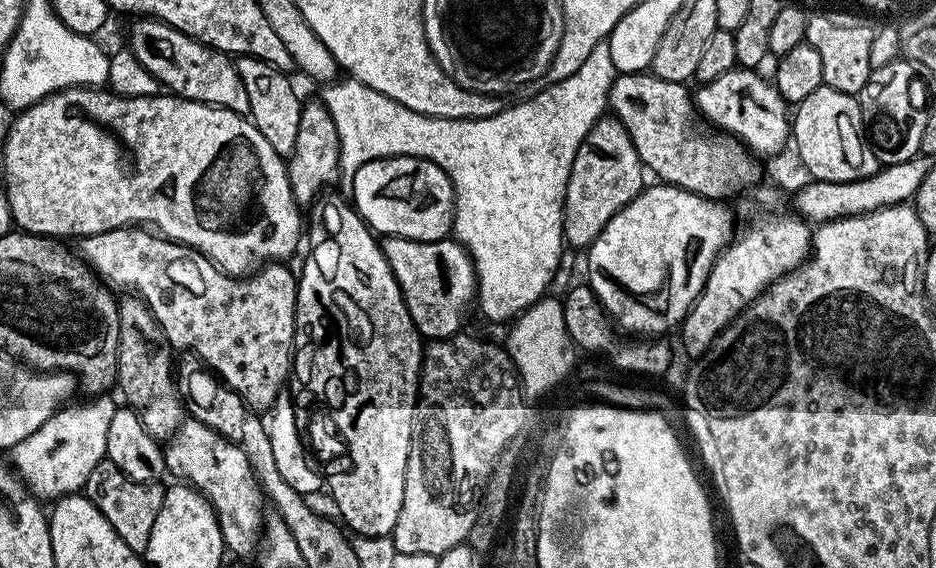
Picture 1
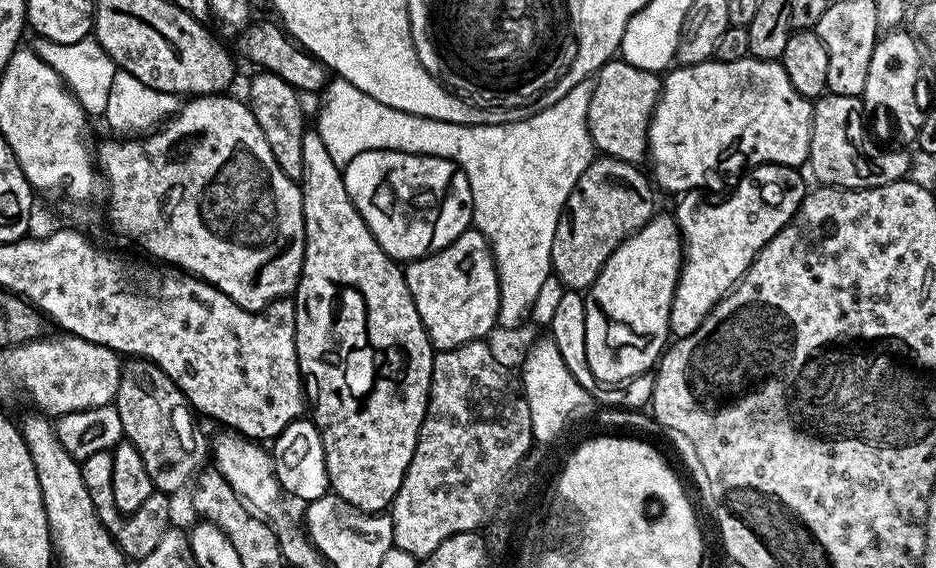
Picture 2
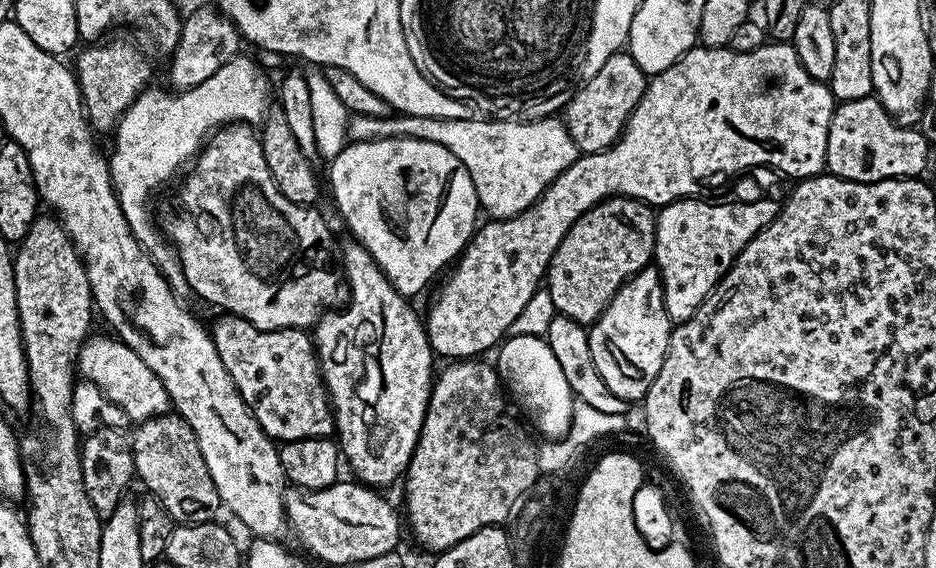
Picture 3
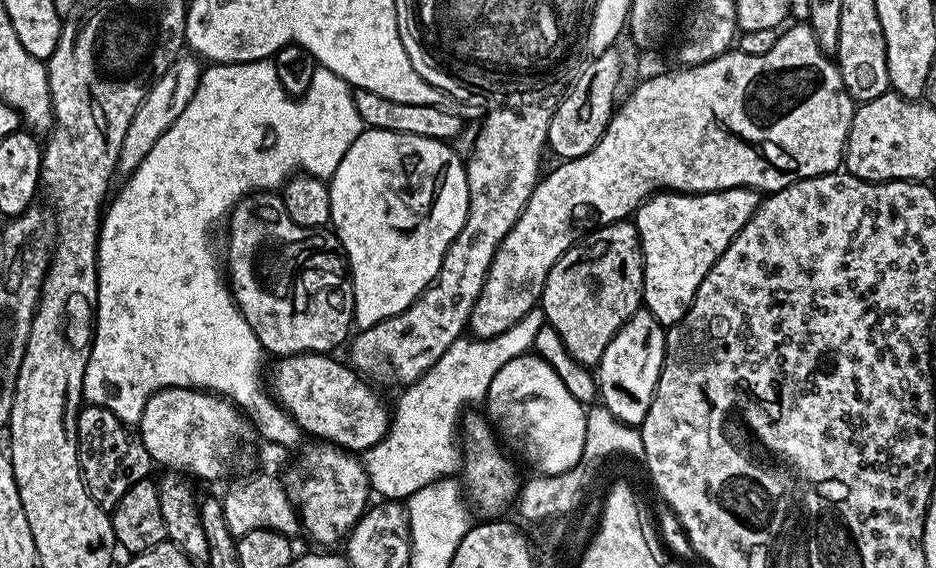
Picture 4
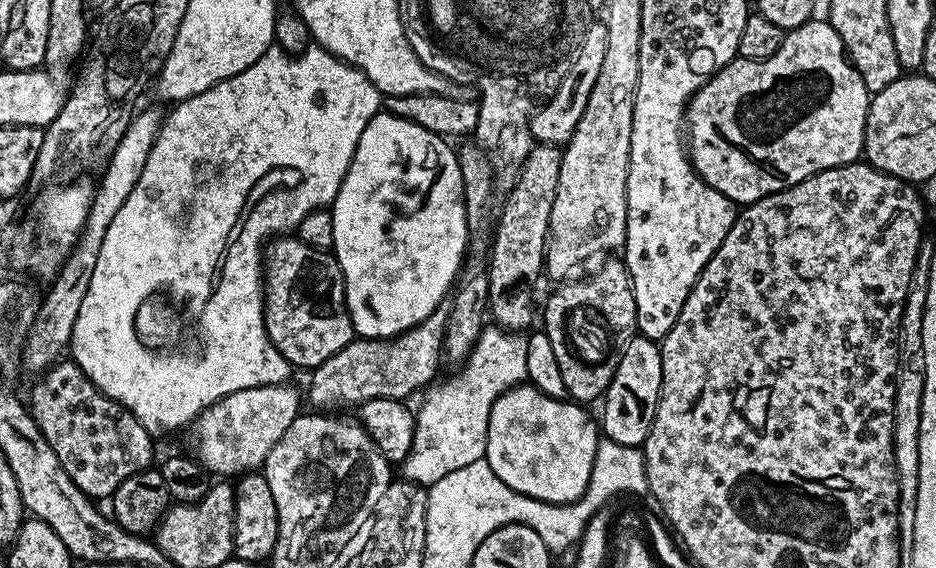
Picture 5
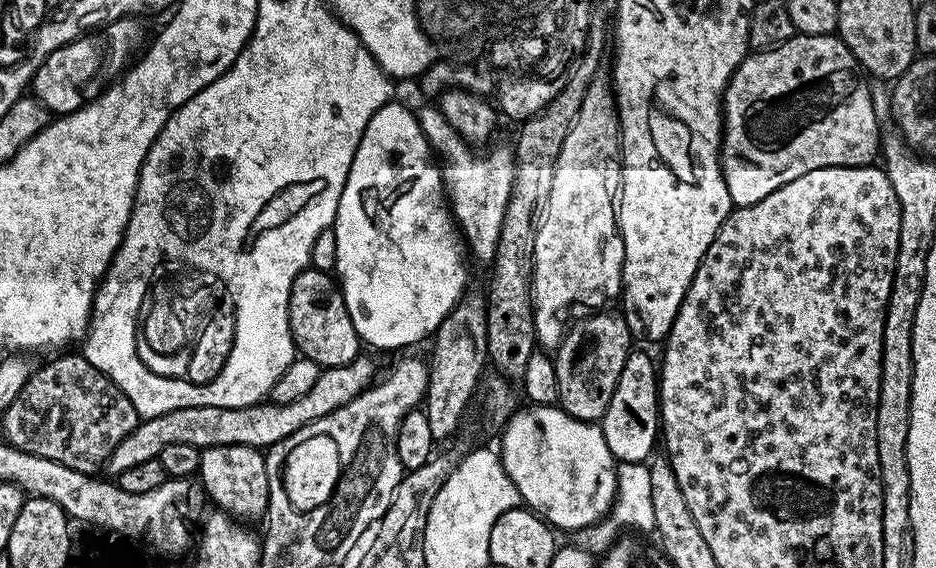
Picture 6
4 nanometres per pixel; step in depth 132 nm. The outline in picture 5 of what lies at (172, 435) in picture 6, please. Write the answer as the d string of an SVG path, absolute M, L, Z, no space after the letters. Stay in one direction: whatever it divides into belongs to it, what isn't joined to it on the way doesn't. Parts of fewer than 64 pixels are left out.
M441 306L435 308L421 324L415 324L404 332L391 338L354 338L338 354L326 358L326 362L311 369L312 381L306 388L306 400L317 404L317 409L328 410L331 404L353 404L359 406L366 400L404 400L411 392L427 389L437 379L436 371L442 365L442 353L444 351L444 331L448 321L448 308Z

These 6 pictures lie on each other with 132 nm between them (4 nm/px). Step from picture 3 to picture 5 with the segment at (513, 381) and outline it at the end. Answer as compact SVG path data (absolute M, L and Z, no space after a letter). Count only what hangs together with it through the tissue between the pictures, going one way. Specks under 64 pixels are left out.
M528 382L506 390L490 410L485 448L490 470L510 490L530 499L572 504L583 498L594 466L598 424L580 408L579 403L550 398Z

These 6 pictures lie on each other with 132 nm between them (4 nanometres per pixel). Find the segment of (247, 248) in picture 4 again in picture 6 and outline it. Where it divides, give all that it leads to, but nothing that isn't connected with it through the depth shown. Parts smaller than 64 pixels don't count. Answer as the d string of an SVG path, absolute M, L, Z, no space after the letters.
M309 266L298 274L298 278L294 278L288 317L297 353L303 359L313 360L321 369L352 364L361 355L362 341L354 330L350 310L346 310L339 283L329 273L319 272L317 268Z

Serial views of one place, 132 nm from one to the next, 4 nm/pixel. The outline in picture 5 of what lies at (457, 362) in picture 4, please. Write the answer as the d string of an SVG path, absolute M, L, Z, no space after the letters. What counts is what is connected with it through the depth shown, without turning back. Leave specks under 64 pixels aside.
M487 325L480 332L478 342L475 343L471 354L461 365L454 376L433 383L426 391L424 402L415 413L414 442L411 443L410 454L400 465L403 479L413 484L432 487L434 482L452 474L455 470L485 457L486 442L488 441L490 410L498 397L506 390L525 383L528 377L526 370L526 350L528 349L528 336L523 333L505 332L497 325Z

